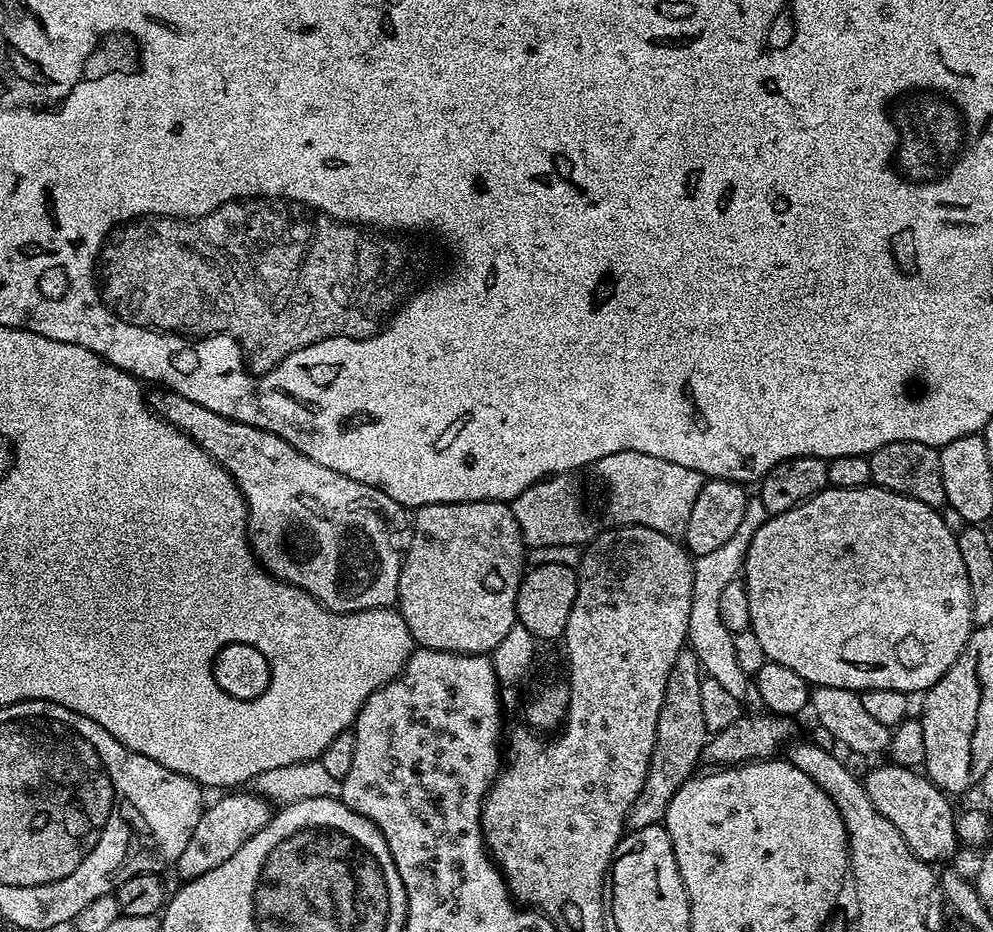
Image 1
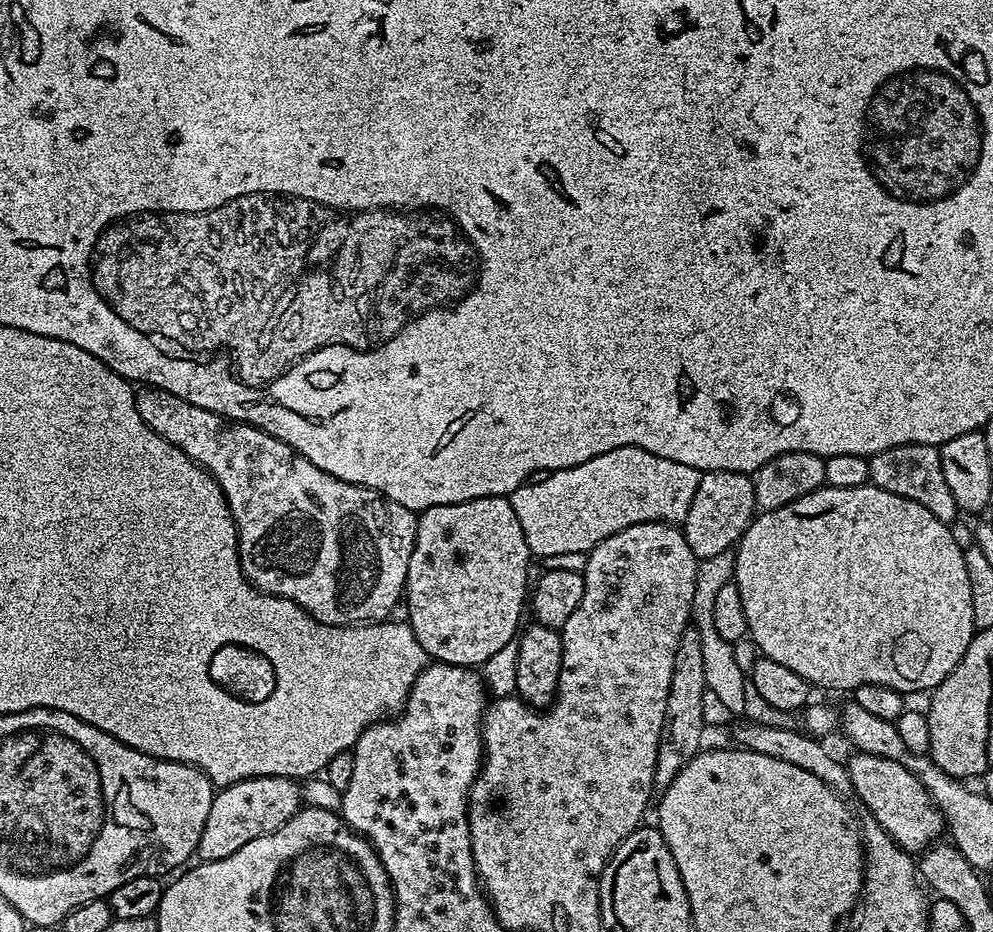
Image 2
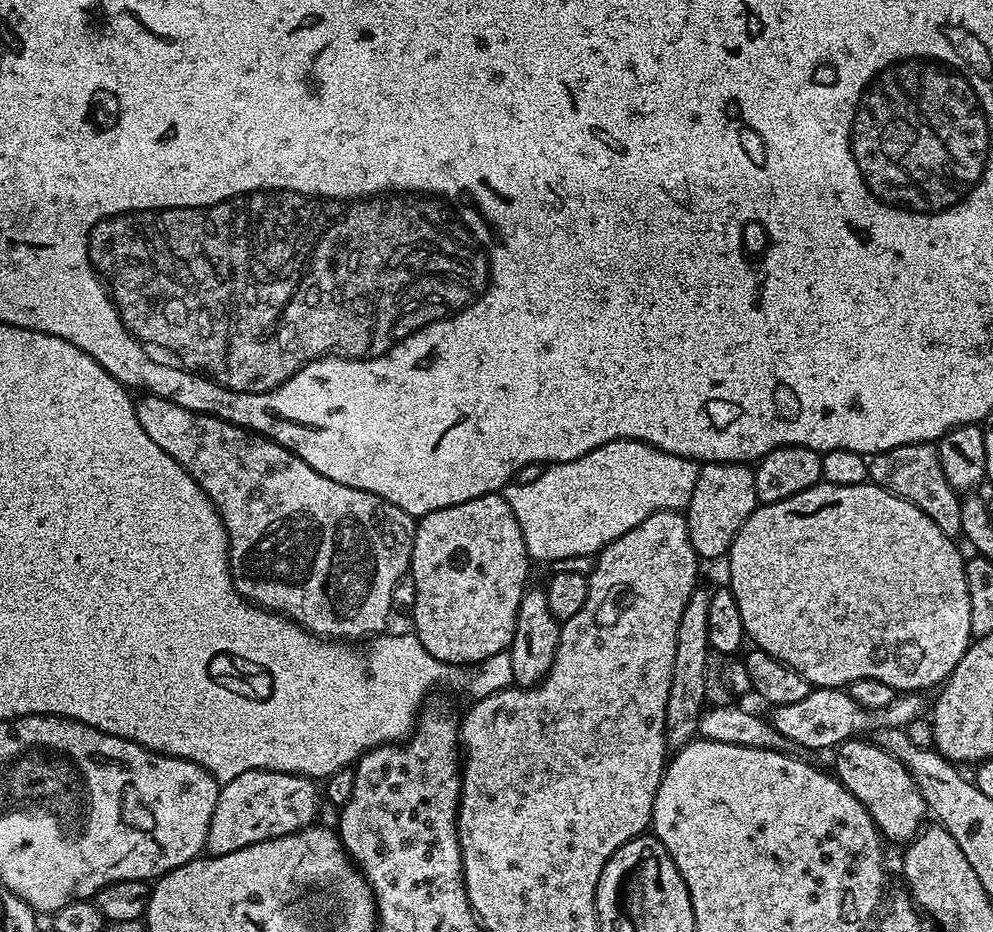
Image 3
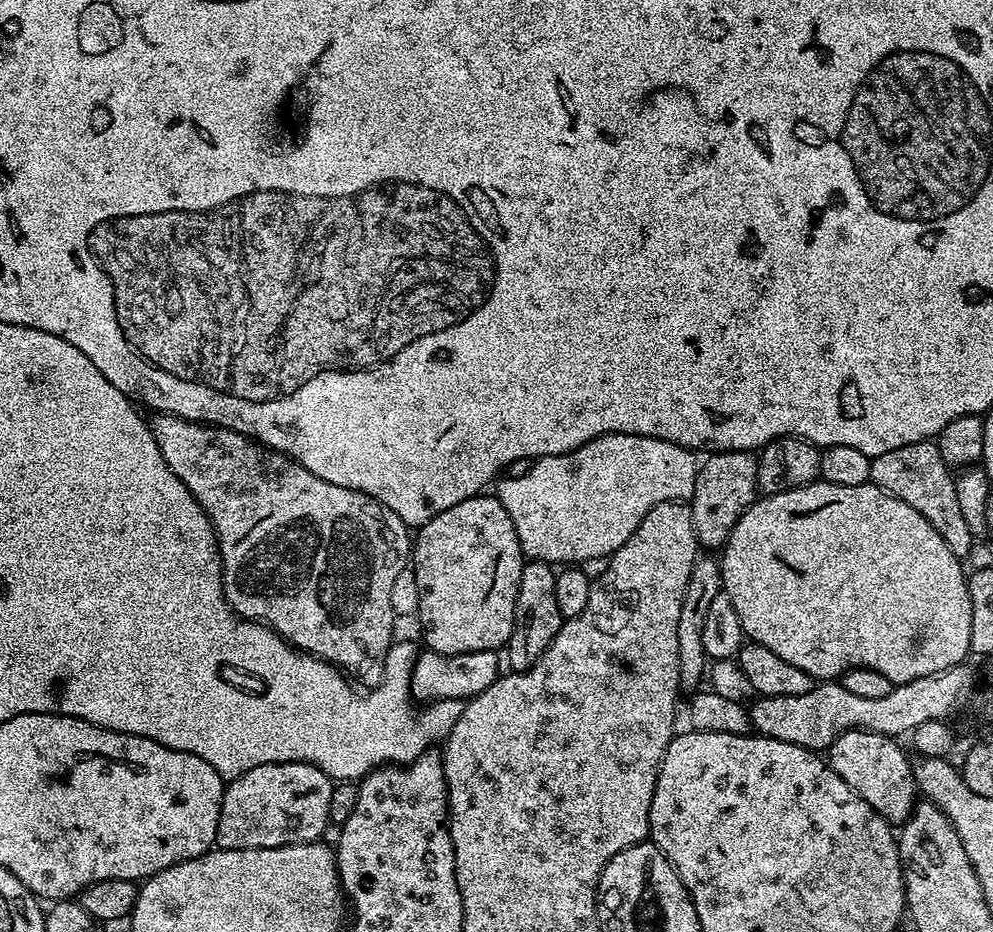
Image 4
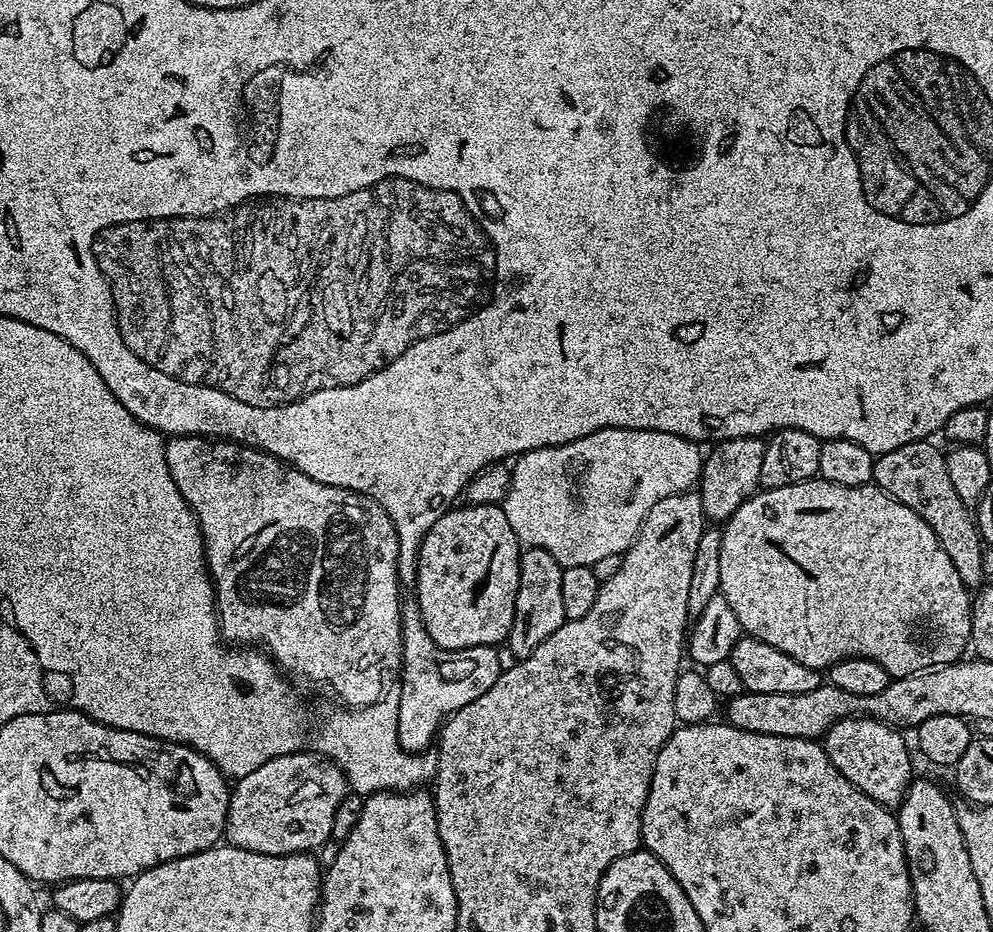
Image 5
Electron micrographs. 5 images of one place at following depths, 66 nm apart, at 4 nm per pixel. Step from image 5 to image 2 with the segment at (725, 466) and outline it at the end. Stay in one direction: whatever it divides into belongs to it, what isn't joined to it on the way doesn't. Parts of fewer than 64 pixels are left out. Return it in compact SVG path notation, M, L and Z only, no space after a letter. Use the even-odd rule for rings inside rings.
M706 472L698 482L694 502L690 502L690 514L686 514L682 531L697 561L714 558L723 552L731 553L739 544L748 525L757 515L753 477L742 472Z

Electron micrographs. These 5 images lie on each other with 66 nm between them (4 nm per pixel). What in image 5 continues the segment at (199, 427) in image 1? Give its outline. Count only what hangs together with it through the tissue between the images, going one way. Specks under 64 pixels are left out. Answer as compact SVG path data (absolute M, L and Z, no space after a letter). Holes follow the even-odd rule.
M173 436L165 443L164 453L170 478L174 478L174 486L178 486L182 498L186 498L192 513L198 518L204 535L204 557L208 559L208 575L212 577L212 589L216 591L216 621L220 623L221 637L232 646L262 646L263 651L275 660L276 667L289 677L297 676L300 680L309 680L312 684L329 688L344 703L341 705L349 709L365 708L384 699L391 689L388 687L397 683L402 663L402 585L396 578L400 543L394 530L394 522L388 517L386 510L382 510L378 502L374 502L369 496L363 496L361 492L318 482L307 476L302 469L293 468L268 452L247 444L237 444L234 440L212 439L207 436Z

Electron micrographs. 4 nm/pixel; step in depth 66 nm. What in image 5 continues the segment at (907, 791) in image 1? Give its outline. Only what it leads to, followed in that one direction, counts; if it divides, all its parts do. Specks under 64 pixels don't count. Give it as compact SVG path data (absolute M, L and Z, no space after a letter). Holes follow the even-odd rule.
M847 716L834 722L834 726L830 726L828 733L822 737L822 743L830 762L834 762L842 778L849 780L855 788L862 790L862 794L874 798L874 802L878 802L884 808L896 810L904 801L908 785L914 779L912 756L908 753L908 744L904 741L904 736L905 733L901 729L894 728L890 724L883 724L873 716Z

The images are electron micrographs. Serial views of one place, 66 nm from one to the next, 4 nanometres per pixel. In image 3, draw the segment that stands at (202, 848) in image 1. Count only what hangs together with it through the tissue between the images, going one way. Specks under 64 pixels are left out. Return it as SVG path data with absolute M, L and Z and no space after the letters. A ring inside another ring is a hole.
M268 768L238 774L238 778L223 785L218 794L214 818L210 818L210 830L204 843L207 855L234 854L234 850L298 832L309 827L315 816L317 819L321 808L322 796L317 781L311 776L272 772Z

